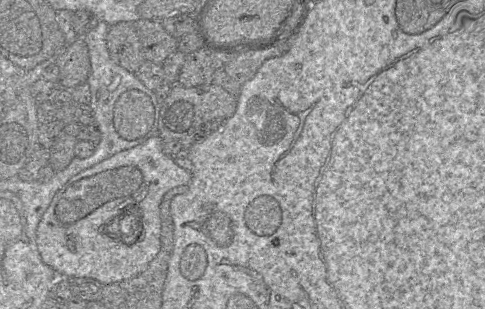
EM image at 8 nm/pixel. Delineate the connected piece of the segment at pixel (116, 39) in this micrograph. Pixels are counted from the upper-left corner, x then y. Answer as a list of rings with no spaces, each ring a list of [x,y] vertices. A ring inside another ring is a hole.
[[[119,22],[109,26],[107,48],[112,60],[131,73],[136,73],[145,62],[134,22]]]

